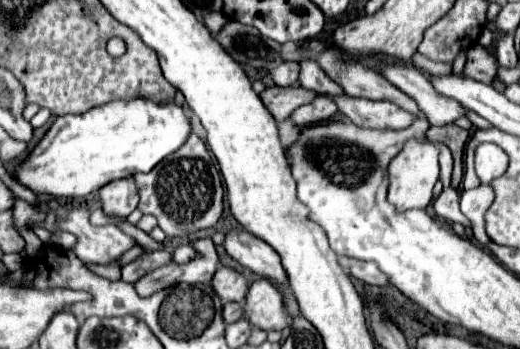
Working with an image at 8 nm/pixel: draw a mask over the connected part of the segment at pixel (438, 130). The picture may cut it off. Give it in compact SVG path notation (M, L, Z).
M450 123L450 125L444 125L444 127L430 127L428 129L428 135L432 139L438 139L442 141L450 151L452 151L452 157L454 157L454 173L452 173L452 185L458 185L460 179L462 179L462 157L464 157L464 147L466 147L466 141L468 141L468 131L466 129L460 129L458 125Z

